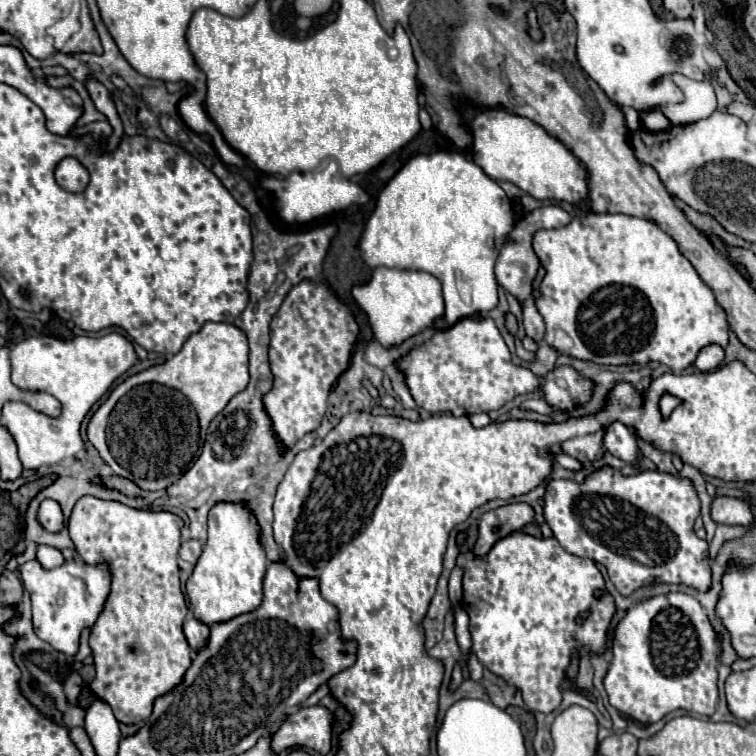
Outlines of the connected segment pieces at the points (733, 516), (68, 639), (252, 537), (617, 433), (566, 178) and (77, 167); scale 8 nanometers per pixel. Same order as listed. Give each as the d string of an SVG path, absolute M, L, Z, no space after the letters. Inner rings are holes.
M714 497L712 519L716 523L742 525L742 527L748 527L754 523L754 515L750 511L750 505L742 499L734 499L734 497Z
M36 559L26 561L22 567L24 587L32 597L32 621L36 635L46 641L54 651L66 656L76 655L80 647L82 629L92 627L104 609L104 603L110 595L110 575L108 567L92 567L92 565L76 565L68 561L54 569L44 569Z
M218 501L208 513L208 541L202 549L192 575L186 581L186 593L194 615L212 625L236 615L254 611L262 601L262 579L266 573L266 551L262 547L262 529L248 501Z
M612 423L604 435L604 447L608 453L626 461L628 465L632 465L632 467L640 465L642 451L638 447L638 441L634 439L634 435L630 433L630 429L626 425Z
M486 109L472 121L474 163L494 181L510 181L538 201L580 203L588 199L588 171L556 137L526 117L504 109Z
M64 157L56 169L56 181L60 187L72 193L82 193L88 187L88 169L74 157Z

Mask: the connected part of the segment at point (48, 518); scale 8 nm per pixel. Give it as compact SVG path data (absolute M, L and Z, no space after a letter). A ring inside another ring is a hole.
M44 499L38 509L38 521L46 531L60 533L64 529L64 515L62 515L60 503L52 499Z

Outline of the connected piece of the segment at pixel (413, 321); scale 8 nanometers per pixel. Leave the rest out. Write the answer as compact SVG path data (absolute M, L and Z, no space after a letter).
M376 267L368 283L352 287L352 297L366 313L376 341L386 349L398 347L406 339L426 331L438 317L444 315L442 283L426 271Z

